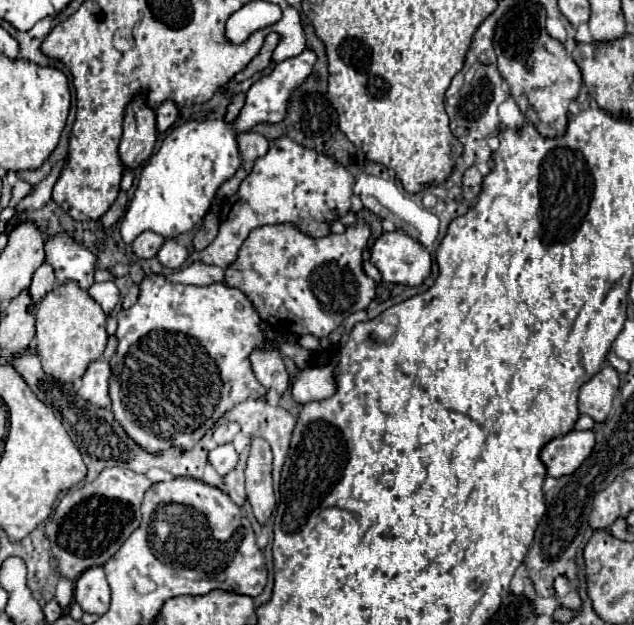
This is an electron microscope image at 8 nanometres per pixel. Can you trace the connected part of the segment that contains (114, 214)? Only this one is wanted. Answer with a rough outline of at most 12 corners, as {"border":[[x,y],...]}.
{"border":[[120,190],[118,200],[102,216],[106,228],[114,226],[128,204],[127,193]]}

